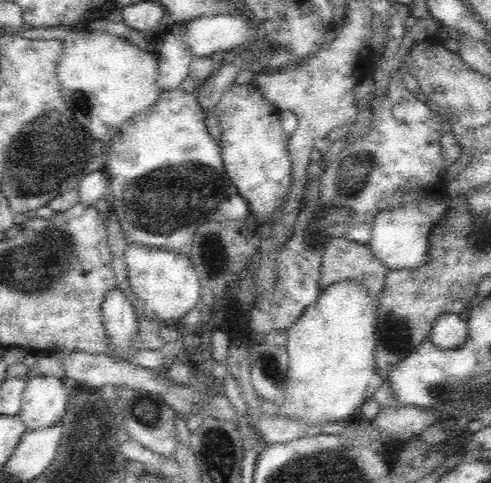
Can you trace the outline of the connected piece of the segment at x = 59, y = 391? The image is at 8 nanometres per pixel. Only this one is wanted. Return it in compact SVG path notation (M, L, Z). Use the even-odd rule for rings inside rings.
M31 376L22 393L18 417L26 431L40 430L62 421L69 390L56 376Z

